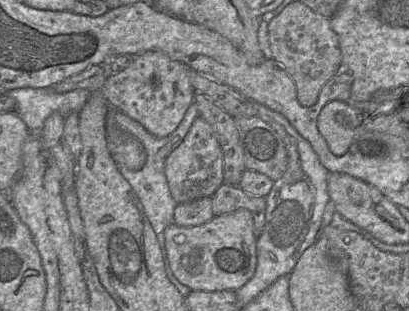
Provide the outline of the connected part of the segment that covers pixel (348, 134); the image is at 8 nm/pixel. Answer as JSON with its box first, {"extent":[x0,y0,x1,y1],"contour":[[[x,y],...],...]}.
{"extent":[317,101,365,156],"contour":[[[330,101],[317,120],[318,130],[335,156],[343,156],[353,141],[365,133],[362,128],[364,122],[358,127],[347,127],[337,122],[336,116],[343,113],[342,110],[350,110],[350,106],[344,101]]]}

